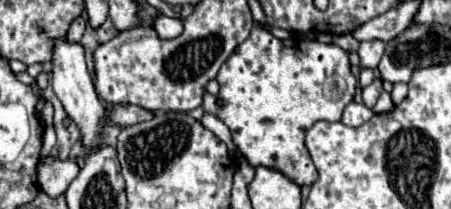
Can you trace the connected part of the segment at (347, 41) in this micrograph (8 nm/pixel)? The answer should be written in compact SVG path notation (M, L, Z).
M351 34L336 35L333 37L333 43L344 48L344 50L358 50L360 42L354 40Z

